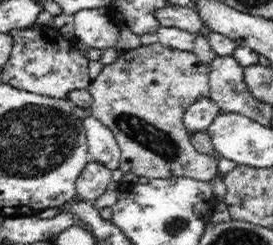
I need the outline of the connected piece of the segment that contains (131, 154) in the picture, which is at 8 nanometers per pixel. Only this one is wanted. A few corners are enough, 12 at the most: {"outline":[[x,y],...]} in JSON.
{"outline":[[120,52],[88,91],[118,168],[209,182],[184,114],[209,97],[193,52]]}

